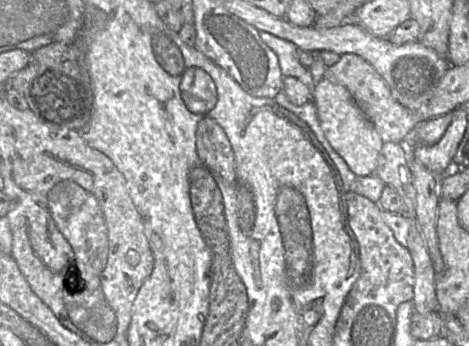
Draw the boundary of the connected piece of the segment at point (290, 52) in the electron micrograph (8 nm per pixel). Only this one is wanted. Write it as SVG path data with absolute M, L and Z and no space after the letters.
M260 31L259 36L261 40L276 54L282 76L284 78L292 76L304 83L309 88L312 99L312 92L314 90L315 83L312 80L310 71L307 68L303 67L298 60L297 46L290 41L281 39L264 31Z

